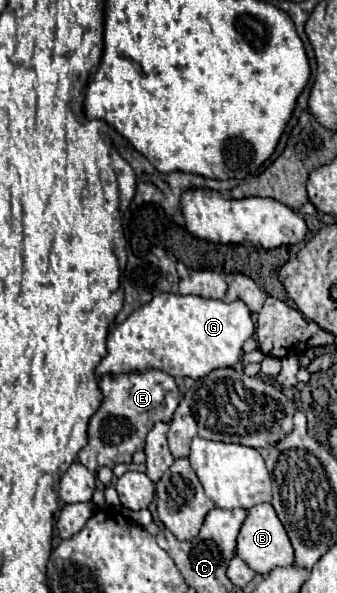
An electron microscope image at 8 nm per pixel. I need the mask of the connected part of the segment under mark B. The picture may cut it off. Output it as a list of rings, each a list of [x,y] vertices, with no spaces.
[[[258,504],[248,510],[248,516],[240,528],[236,542],[238,542],[236,556],[240,556],[258,574],[268,574],[276,566],[292,566],[292,562],[294,562],[294,548],[288,540],[288,534],[284,532],[284,526],[280,524],[272,504]]]

